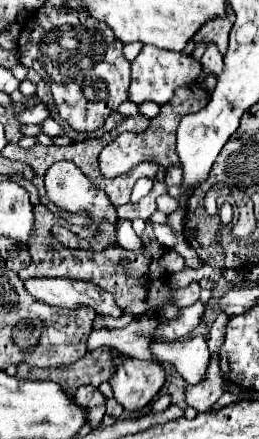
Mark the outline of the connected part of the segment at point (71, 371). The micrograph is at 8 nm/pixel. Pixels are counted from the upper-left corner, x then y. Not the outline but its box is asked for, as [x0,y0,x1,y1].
[17,347,113,397]

